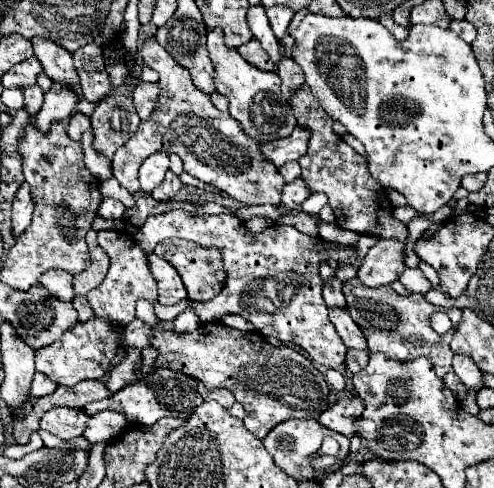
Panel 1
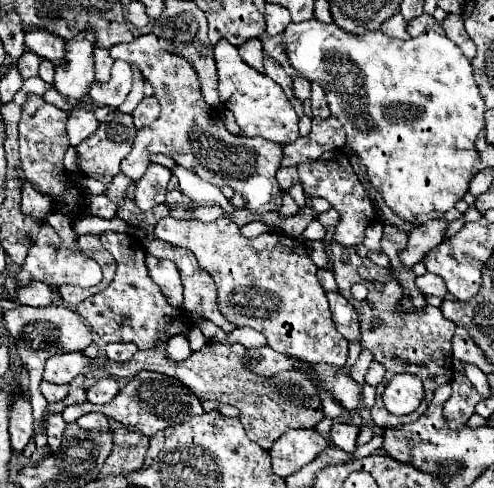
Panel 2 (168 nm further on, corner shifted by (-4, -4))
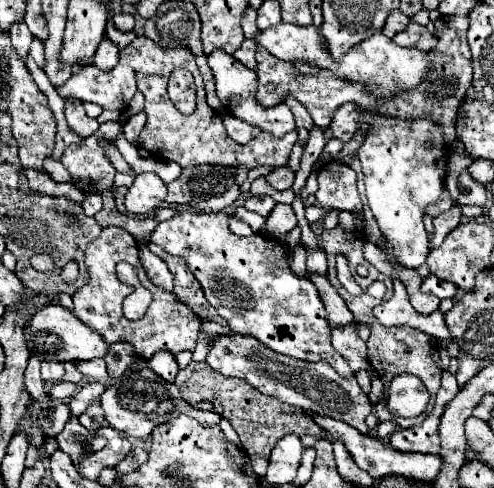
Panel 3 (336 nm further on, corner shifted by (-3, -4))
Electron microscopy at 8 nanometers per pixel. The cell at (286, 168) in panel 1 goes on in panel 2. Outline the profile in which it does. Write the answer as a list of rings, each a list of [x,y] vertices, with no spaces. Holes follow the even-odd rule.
[[[289,166],[289,168],[279,168],[279,170],[277,170],[277,182],[279,182],[281,190],[289,190],[293,184],[297,184],[297,182],[299,182],[297,168],[295,168],[295,166]]]

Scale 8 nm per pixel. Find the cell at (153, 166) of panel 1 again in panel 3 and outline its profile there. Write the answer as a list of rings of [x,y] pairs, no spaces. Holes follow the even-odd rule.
[[[152,172],[138,174],[134,184],[128,188],[124,206],[132,214],[146,214],[156,210],[164,202],[166,194],[168,194],[166,184],[156,174]]]

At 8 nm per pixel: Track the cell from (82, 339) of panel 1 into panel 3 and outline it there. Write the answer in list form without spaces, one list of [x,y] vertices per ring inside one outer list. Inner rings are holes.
[[[42,362],[42,378],[44,380],[60,380],[64,376],[62,362]]]

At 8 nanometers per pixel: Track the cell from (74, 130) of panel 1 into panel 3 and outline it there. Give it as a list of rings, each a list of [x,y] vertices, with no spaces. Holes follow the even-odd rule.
[[[66,98],[66,120],[68,120],[70,130],[80,134],[82,138],[92,136],[98,130],[98,122],[86,116],[82,102],[76,98]]]

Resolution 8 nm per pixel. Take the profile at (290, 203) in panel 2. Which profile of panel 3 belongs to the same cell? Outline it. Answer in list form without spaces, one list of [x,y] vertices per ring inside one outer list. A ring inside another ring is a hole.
[[[276,204],[266,220],[266,232],[270,232],[276,238],[288,234],[294,226],[296,226],[296,216],[292,206],[288,204]]]

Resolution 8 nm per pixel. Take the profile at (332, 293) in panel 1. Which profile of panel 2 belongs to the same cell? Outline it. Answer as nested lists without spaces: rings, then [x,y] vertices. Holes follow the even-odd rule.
[[[317,270],[317,278],[321,282],[321,286],[325,288],[325,292],[337,292],[337,284],[335,284],[335,276],[331,270]]]

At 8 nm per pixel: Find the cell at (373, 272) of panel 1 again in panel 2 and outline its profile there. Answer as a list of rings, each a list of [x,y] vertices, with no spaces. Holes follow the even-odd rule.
[[[429,220],[423,226],[409,232],[407,246],[399,252],[399,260],[405,268],[413,268],[425,252],[429,252],[433,246],[437,246],[445,238],[447,224],[443,220]]]

